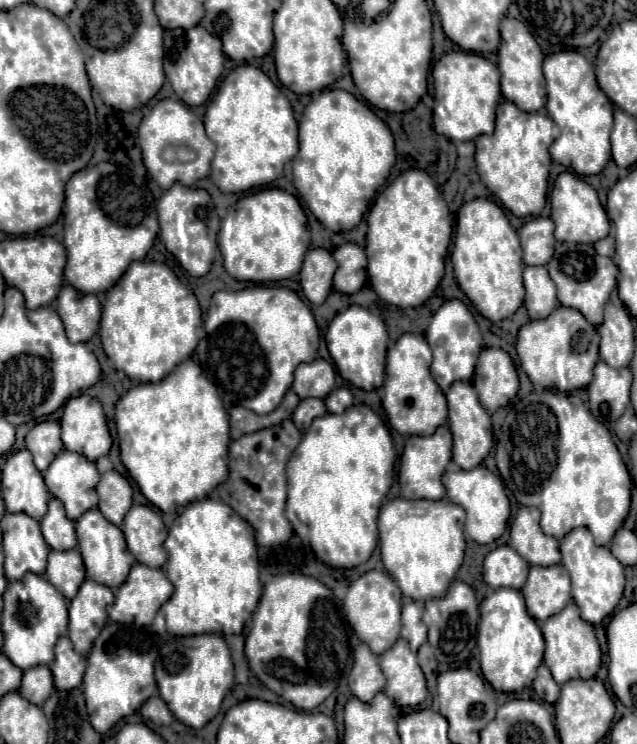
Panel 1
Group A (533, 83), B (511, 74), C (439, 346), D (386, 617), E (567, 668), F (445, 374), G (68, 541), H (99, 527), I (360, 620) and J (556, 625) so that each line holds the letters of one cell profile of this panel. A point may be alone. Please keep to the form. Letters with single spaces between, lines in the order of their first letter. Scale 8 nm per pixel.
A B
C F
D I
E J
G
H

